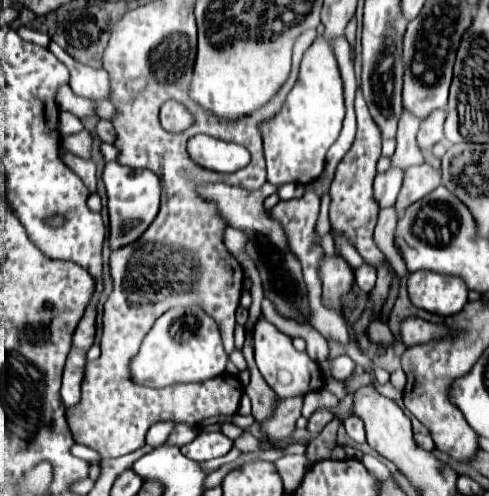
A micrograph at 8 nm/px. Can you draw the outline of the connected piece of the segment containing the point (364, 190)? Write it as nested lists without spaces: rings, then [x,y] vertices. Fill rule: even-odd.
[[[359,90],[355,96],[355,112],[357,112],[357,136],[355,136],[353,146],[349,148],[349,152],[343,156],[343,160],[337,166],[337,174],[335,174],[335,180],[329,190],[329,196],[331,196],[329,220],[331,220],[331,228],[337,230],[343,238],[347,238],[357,248],[357,252],[365,258],[365,262],[379,264],[377,280],[370,292],[370,299],[377,314],[388,297],[392,280],[391,275],[387,272],[388,260],[373,242],[373,228],[377,222],[377,204],[373,200],[373,178],[375,178],[375,164],[381,156],[381,134],[379,134],[379,128],[375,126],[375,122],[371,120],[369,110],[367,110],[365,100]]]

